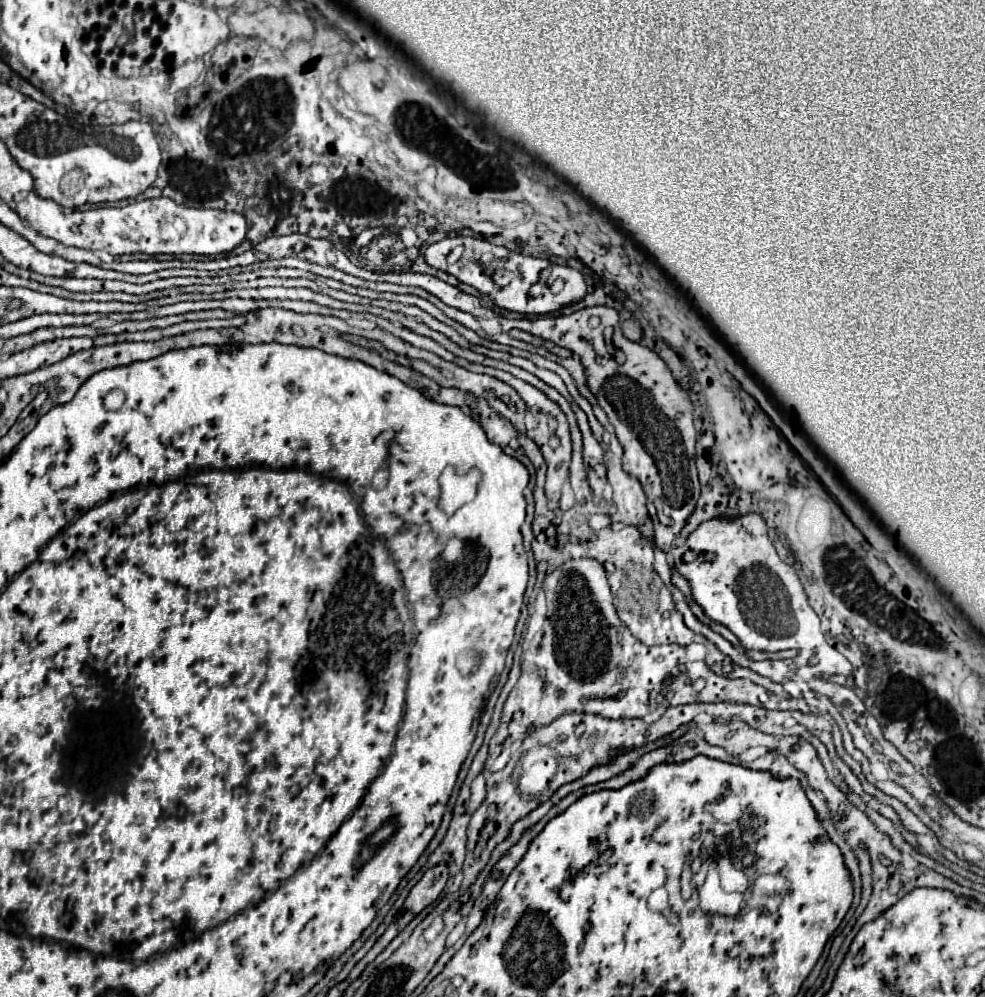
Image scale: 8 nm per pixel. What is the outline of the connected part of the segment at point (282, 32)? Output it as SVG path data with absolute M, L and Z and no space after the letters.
M274 5L246 17L232 15L228 23L232 27L232 35L258 37L278 49L286 49L298 37L308 41L314 35L314 25L306 15L298 15L294 11L284 13Z

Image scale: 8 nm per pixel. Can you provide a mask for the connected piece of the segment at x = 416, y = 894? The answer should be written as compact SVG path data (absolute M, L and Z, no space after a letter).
M434 865L422 875L422 879L412 887L412 891L408 893L408 897L404 901L402 929L442 893L442 889L446 887L446 881L448 881L446 865Z

